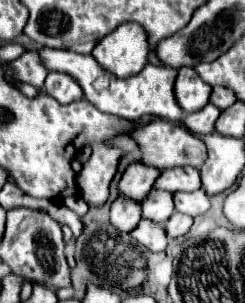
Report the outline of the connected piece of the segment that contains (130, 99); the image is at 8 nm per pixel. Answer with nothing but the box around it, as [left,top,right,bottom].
[36,48,184,124]

